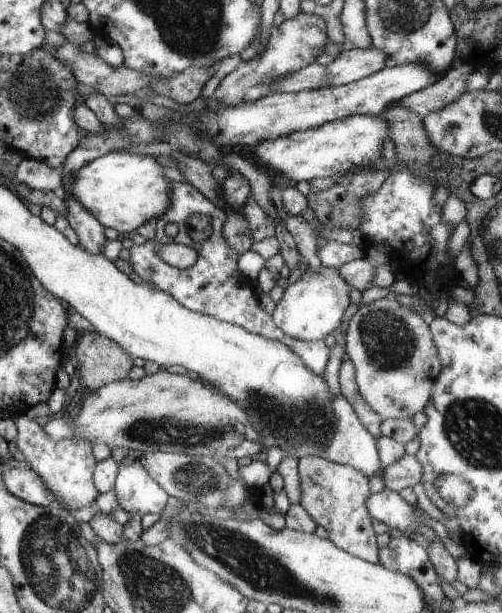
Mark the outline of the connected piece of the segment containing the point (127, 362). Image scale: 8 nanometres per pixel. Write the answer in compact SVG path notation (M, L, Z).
M84 331L70 354L80 372L81 382L92 391L125 380L134 367L134 358L117 343L98 332Z

